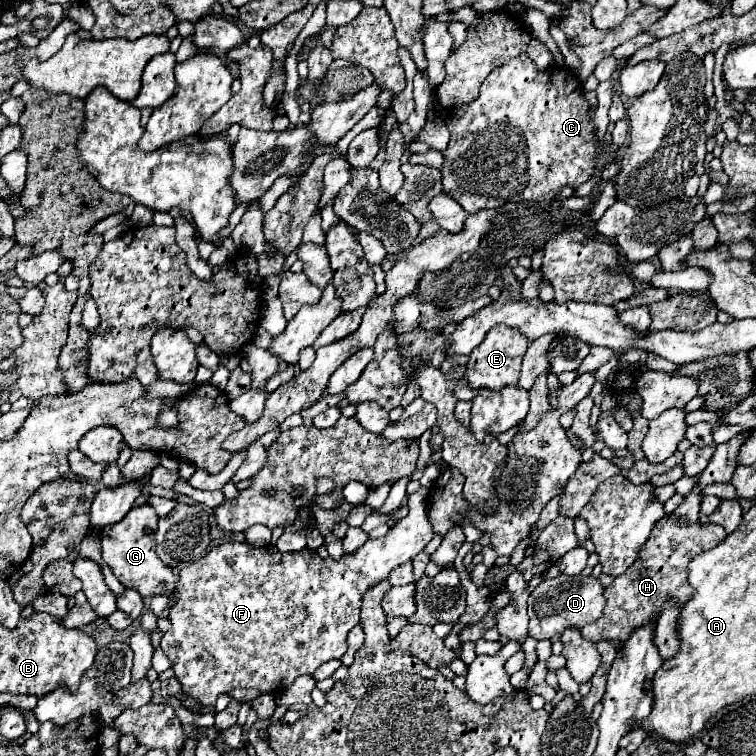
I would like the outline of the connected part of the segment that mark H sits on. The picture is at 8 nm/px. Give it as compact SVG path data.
M674 516L662 518L652 530L644 548L640 548L640 556L636 558L632 568L622 576L614 578L610 586L604 586L604 598L606 598L604 612L600 620L588 624L582 630L582 636L594 644L608 640L618 650L624 648L624 640L628 640L632 628L640 628L640 624L648 624L652 616L660 616L666 600L674 600L678 608L684 608L684 604L692 598L692 586L688 584L688 572L686 572L688 562L694 556L724 542L726 536L728 534L724 532L724 528L716 524L696 522L680 526L678 518Z

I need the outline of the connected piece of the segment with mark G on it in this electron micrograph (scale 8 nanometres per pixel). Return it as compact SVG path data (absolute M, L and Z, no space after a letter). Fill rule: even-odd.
M144 504L144 506L134 506L120 522L106 526L102 530L102 556L106 564L112 568L116 578L126 588L140 592L140 596L156 596L156 594L168 596L174 592L176 586L172 570L156 556L156 542L154 542L156 522L158 516L154 508Z

